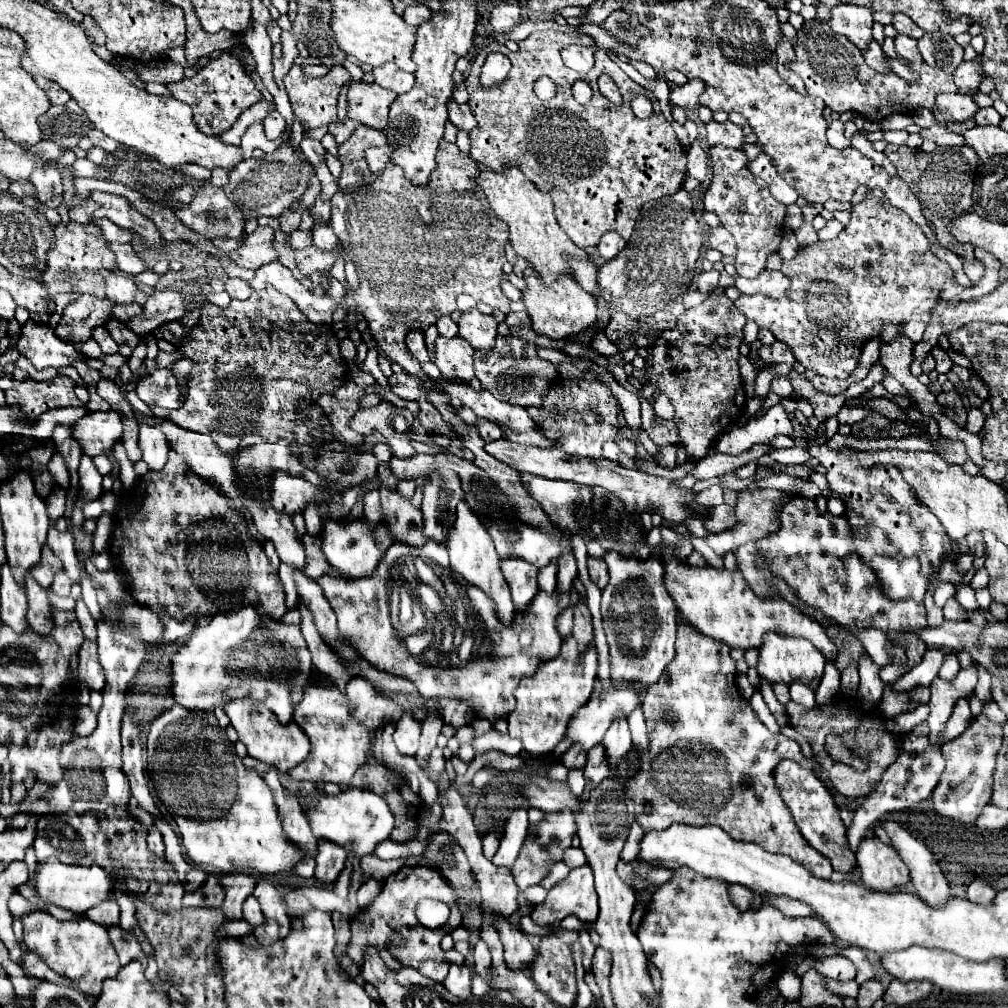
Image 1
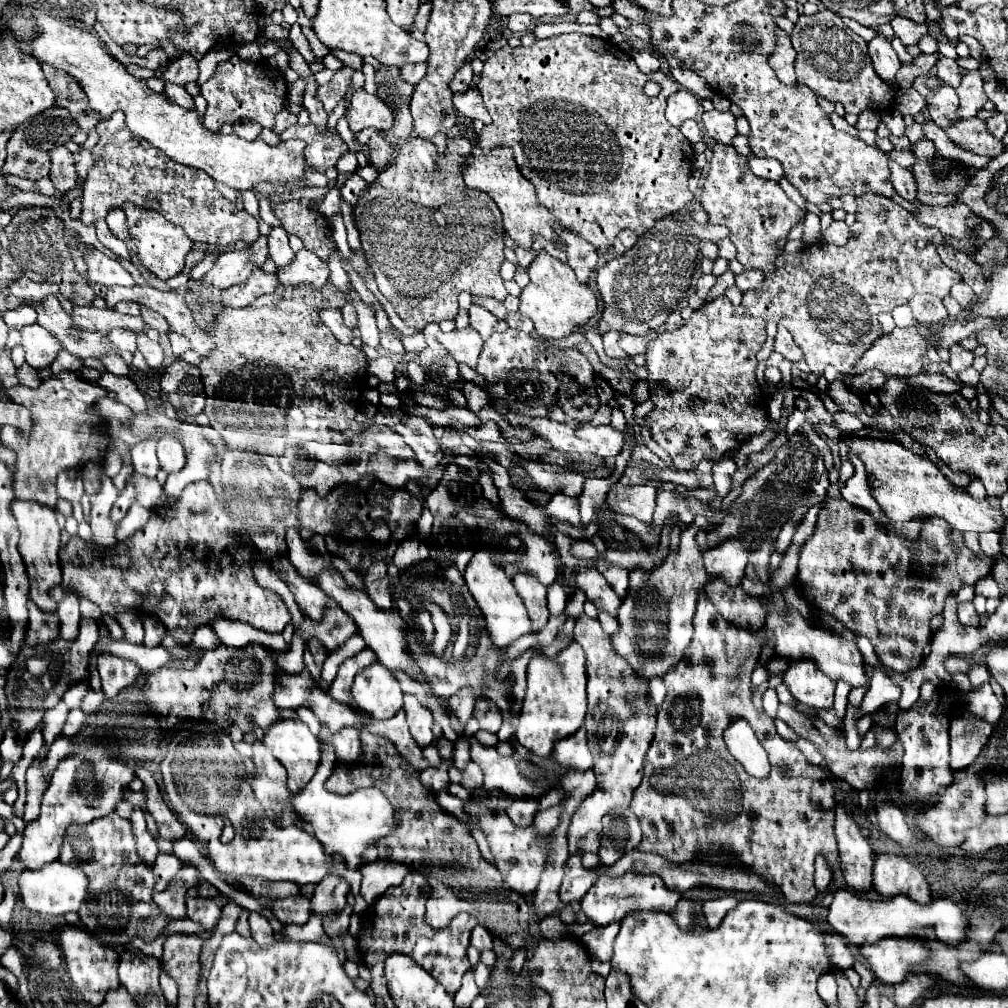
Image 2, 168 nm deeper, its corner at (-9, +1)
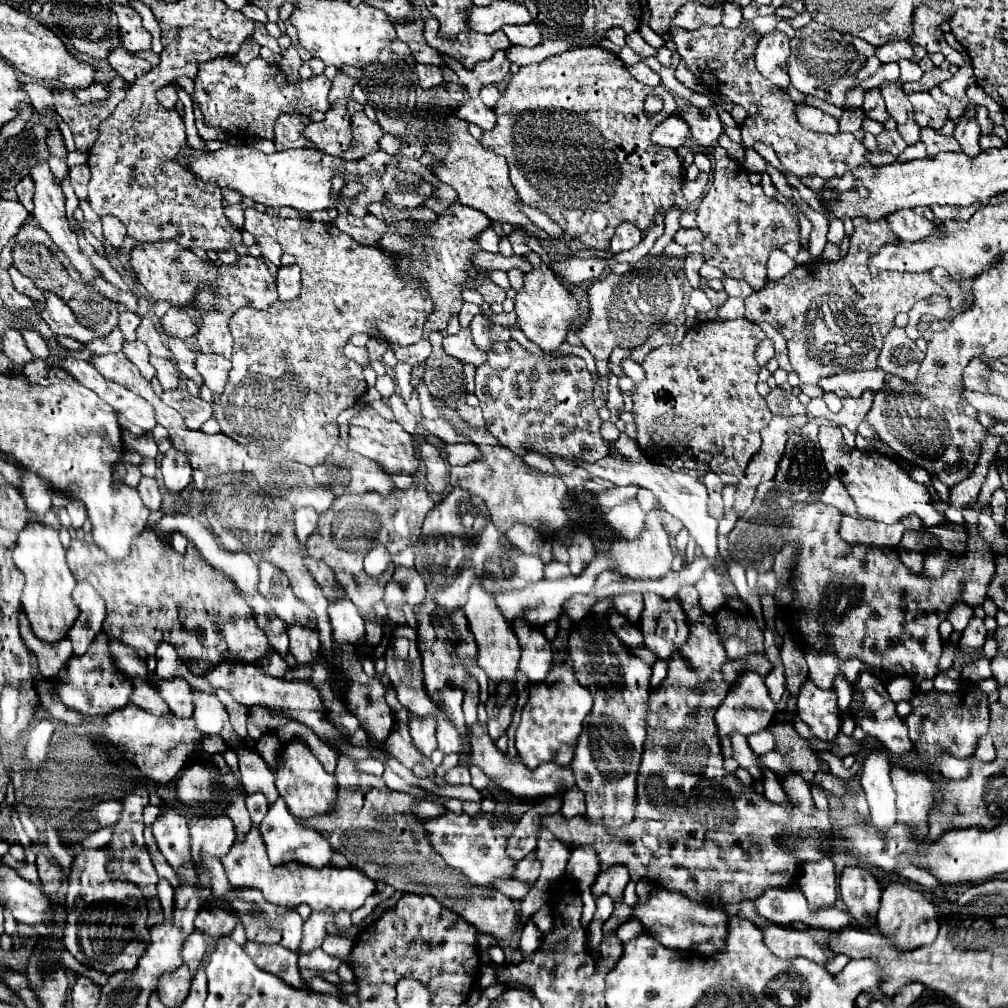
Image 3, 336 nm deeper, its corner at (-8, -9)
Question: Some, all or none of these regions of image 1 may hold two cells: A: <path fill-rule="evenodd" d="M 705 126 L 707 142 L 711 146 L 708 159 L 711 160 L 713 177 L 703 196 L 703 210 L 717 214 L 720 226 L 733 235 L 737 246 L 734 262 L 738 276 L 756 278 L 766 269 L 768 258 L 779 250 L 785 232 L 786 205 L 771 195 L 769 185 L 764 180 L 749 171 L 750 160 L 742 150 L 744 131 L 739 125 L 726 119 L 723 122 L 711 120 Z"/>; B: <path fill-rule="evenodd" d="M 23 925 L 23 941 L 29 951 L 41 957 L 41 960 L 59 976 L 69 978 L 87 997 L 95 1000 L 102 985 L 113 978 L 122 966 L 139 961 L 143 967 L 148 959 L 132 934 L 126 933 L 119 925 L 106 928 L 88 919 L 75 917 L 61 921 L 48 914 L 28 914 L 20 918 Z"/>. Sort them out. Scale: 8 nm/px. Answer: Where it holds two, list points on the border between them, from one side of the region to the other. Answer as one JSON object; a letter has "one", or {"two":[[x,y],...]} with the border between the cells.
{"A":{"two":[[711,146],[722,144],[741,149]]},"B":{"two":[[108,929],[109,941],[116,952],[121,966]]}}

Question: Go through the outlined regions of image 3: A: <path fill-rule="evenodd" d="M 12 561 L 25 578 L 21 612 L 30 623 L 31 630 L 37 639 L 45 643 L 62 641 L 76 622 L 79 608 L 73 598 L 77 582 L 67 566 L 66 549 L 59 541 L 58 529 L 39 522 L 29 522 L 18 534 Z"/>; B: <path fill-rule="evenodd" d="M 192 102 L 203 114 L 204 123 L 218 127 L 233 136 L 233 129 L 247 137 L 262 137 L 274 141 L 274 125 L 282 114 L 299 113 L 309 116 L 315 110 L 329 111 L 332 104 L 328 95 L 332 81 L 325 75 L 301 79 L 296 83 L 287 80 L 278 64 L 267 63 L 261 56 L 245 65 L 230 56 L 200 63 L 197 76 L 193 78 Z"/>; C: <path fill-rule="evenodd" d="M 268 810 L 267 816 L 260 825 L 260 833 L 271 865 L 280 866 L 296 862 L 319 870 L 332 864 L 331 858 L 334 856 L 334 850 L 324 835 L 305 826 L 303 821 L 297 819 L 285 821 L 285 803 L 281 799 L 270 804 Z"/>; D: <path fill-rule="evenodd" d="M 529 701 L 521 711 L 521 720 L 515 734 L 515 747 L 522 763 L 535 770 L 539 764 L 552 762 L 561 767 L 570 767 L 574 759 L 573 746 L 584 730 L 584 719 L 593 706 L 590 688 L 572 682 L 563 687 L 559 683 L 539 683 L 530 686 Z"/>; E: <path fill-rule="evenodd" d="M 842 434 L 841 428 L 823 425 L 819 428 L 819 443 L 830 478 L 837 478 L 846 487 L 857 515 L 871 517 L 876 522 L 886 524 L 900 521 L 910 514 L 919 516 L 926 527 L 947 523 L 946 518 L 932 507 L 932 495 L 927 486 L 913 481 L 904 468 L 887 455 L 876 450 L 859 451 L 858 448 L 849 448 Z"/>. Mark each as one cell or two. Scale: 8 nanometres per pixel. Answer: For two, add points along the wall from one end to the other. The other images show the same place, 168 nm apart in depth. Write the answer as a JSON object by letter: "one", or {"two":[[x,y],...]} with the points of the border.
{"A":"one","B":"one","C":"one","D":"one","E":"one"}

